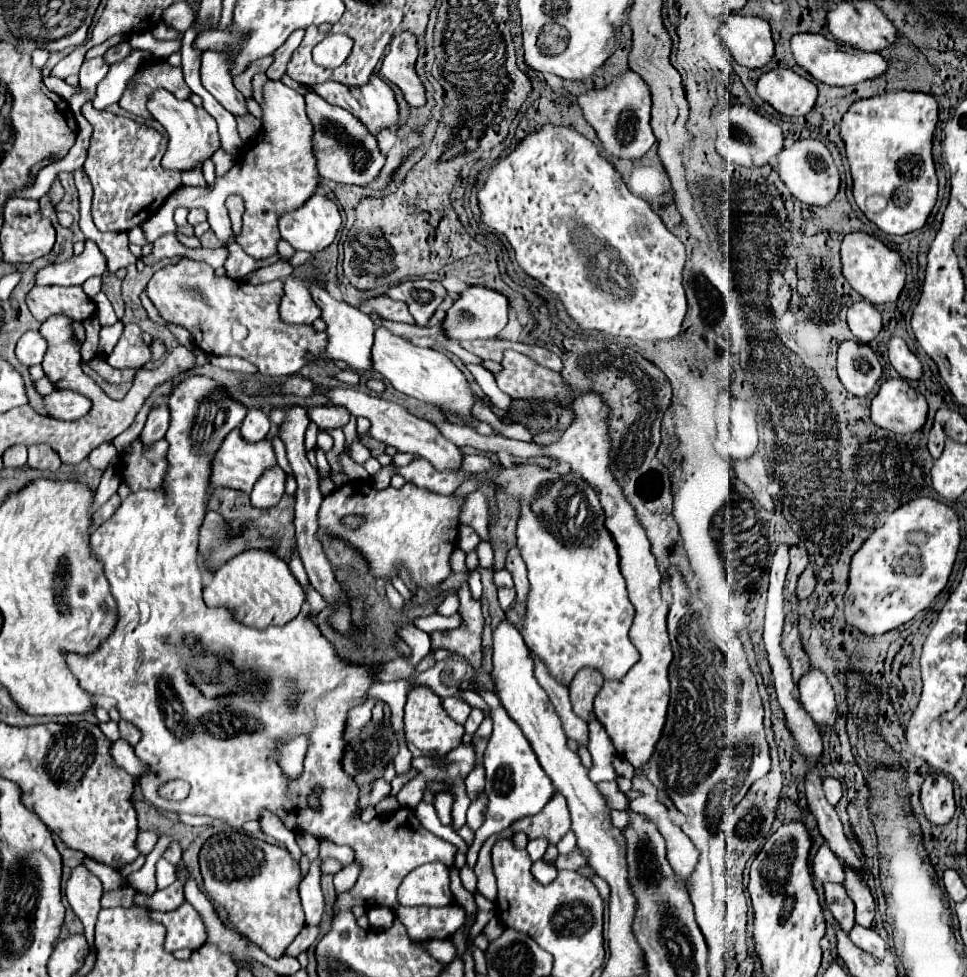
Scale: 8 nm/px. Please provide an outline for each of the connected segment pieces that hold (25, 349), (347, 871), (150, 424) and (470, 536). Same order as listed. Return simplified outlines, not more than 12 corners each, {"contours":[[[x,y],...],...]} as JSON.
{"contours":[[[38,331],[20,337],[14,353],[22,365],[42,363],[46,341]],[[350,863],[334,875],[338,893],[356,883],[358,865]],[[156,405],[146,419],[142,439],[146,445],[168,431],[170,409]],[[460,525],[458,545],[470,553],[478,545],[472,527]]]}

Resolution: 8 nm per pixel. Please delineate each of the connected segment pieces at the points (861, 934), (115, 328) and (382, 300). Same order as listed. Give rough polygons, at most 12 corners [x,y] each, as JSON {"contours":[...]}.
{"contours":[[[854,925],[852,943],[870,955],[884,957],[886,943],[874,929]],[[121,321],[100,329],[100,353],[108,355],[120,339]],[[386,297],[368,299],[380,317],[414,325],[414,317],[402,301]]]}

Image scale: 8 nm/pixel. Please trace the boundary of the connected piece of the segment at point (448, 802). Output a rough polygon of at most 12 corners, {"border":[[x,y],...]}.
{"border":[[438,793],[434,807],[440,823],[452,827],[452,805],[450,793]]}

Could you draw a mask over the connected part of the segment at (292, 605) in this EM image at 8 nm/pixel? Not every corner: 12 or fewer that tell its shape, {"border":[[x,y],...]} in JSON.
{"border":[[270,549],[226,561],[204,587],[254,629],[284,625],[304,603]]}

